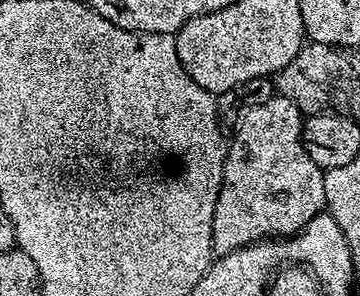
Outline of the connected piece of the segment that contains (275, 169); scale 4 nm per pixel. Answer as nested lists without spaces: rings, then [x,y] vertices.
[[[279,96],[266,100],[266,104],[258,104],[258,108],[250,108],[250,112],[240,119],[230,138],[222,172],[222,188],[218,192],[218,204],[214,204],[213,255],[229,254],[264,238],[289,237],[310,224],[314,216],[325,213],[324,171],[310,160],[310,152],[306,152],[302,144],[304,120],[305,115],[293,102]]]

